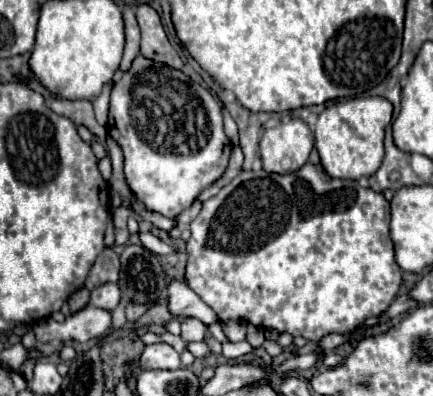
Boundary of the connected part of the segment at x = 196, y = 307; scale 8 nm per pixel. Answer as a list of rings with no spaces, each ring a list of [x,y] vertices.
[[[170,280],[166,284],[168,292],[168,310],[178,318],[198,318],[206,326],[218,322],[218,316],[210,306],[206,306],[200,296],[182,280]]]

